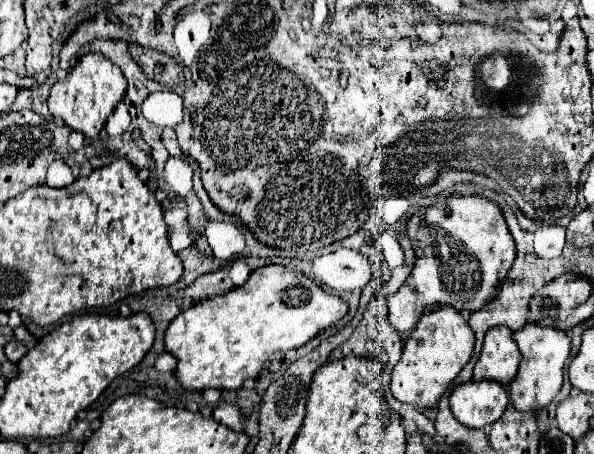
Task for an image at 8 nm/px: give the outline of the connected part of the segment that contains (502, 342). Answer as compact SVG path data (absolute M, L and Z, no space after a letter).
M505 326L491 328L485 334L481 356L473 370L473 380L495 380L503 386L511 382L521 362L519 348L513 342L513 332Z

